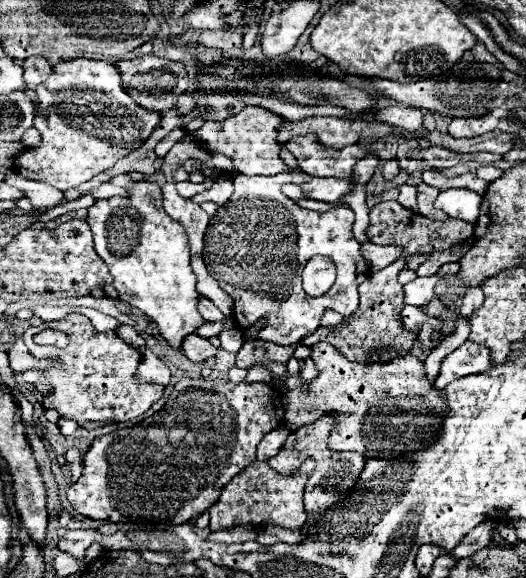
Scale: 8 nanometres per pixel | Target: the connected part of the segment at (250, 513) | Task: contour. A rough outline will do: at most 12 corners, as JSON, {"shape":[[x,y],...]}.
{"shape":[[248,465],[210,507],[210,531],[238,521],[300,529],[304,479]]}

